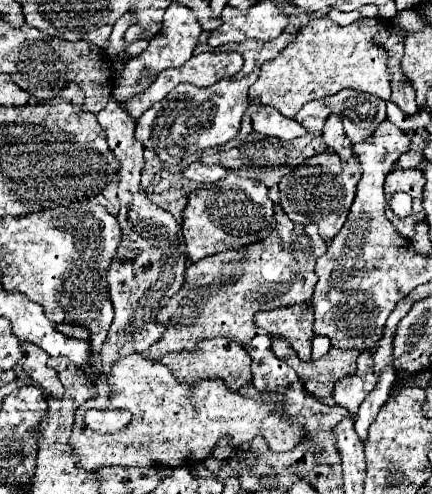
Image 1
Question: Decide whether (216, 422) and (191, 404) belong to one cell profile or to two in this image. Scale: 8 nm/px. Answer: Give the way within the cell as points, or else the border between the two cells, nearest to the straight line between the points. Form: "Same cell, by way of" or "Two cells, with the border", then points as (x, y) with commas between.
Same cell, by way of (203, 415)

